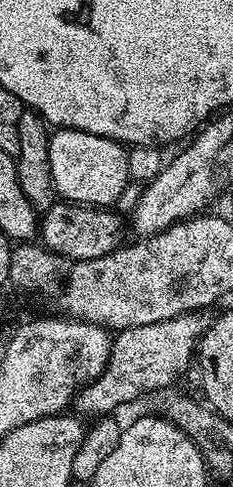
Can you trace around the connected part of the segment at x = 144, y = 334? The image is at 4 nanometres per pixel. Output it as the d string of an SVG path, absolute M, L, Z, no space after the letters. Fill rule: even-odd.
M189 313L176 316L167 322L120 329L112 339L113 344L112 350L109 352L108 366L96 379L78 389L78 393L74 397L74 409L80 415L93 414L93 417L101 418L116 413L113 411L127 402L133 401L143 392L151 392L171 385L188 368L192 358L194 361L200 339L207 327L207 320L204 320L203 317L202 313Z

